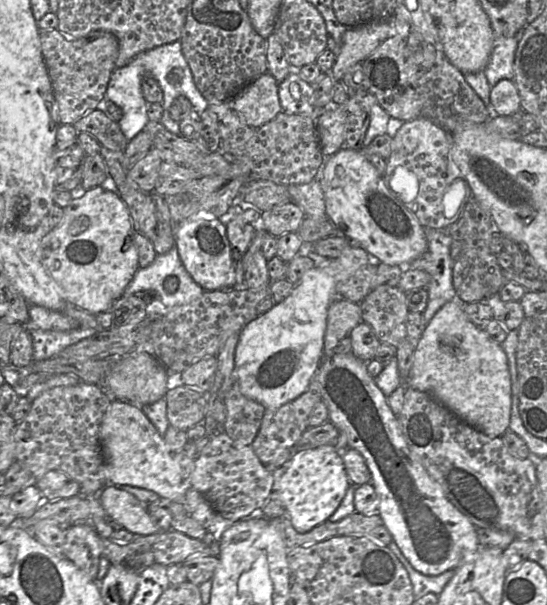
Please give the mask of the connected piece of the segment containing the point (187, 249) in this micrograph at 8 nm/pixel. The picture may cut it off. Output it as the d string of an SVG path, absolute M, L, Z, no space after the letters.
M192 215L174 225L175 247L192 279L204 290L231 289L235 285L235 262L226 235L225 225L209 215Z

